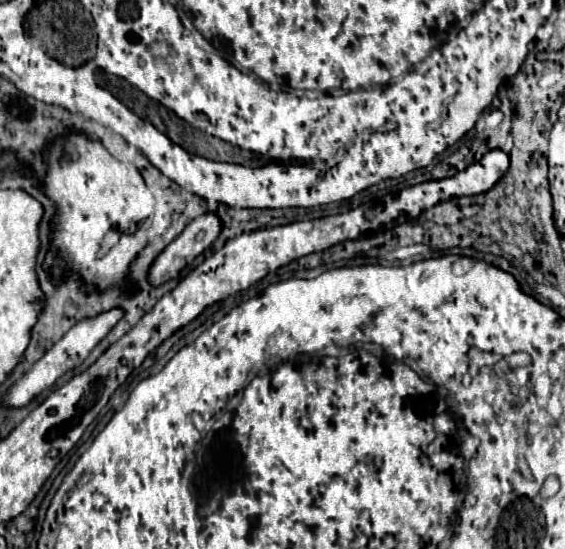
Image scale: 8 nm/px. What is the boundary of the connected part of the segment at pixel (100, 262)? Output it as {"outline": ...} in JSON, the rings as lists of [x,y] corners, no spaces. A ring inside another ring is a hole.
{"outline":[[[77,133],[67,135],[65,141],[53,143],[47,157],[49,157],[49,163],[47,163],[49,169],[47,169],[43,187],[45,187],[45,193],[57,203],[59,219],[57,219],[57,231],[53,233],[53,249],[47,253],[43,267],[53,267],[53,265],[63,263],[65,267],[79,271],[87,283],[95,283],[99,289],[105,289],[109,285],[123,285],[127,267],[139,251],[139,241],[121,241],[119,239],[119,243],[113,245],[105,255],[99,255],[99,245],[111,227],[119,227],[123,237],[127,237],[127,235],[135,233],[135,225],[139,221],[143,221],[145,217],[149,217],[153,213],[153,195],[145,187],[141,173],[133,165],[119,163],[105,151],[105,147],[101,147],[99,143],[89,141],[85,135],[77,135]],[[61,251],[71,253],[73,259],[69,261],[67,257],[59,257]]]}

